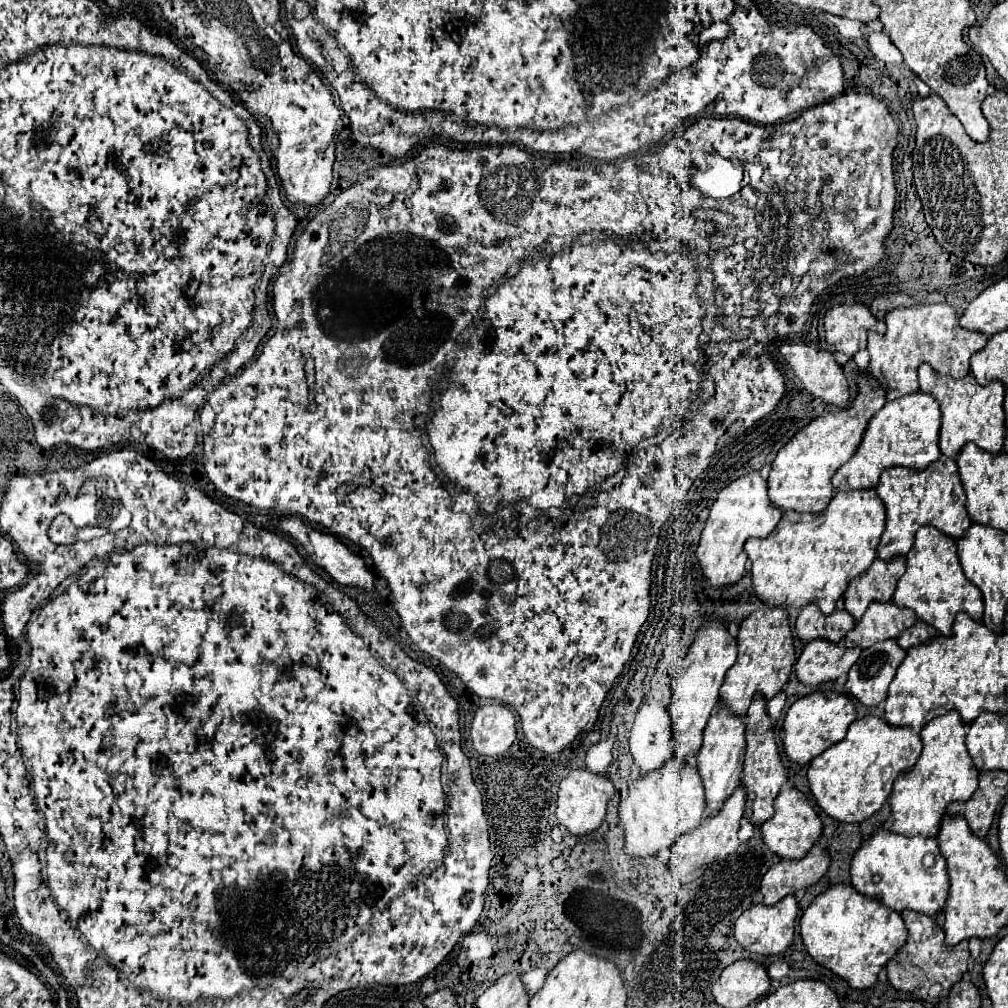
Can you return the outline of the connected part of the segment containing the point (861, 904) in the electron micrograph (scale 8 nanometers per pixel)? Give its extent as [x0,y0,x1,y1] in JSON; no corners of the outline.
[800,885,908,989]

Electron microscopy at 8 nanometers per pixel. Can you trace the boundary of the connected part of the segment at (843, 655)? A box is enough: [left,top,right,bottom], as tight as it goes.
[796,639,860,685]

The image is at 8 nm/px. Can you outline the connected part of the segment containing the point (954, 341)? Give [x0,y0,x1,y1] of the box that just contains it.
[868,303,988,399]

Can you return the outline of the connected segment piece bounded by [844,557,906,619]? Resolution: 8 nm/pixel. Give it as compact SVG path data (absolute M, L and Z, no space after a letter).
M876 557L868 571L860 577L854 577L844 591L846 611L852 613L854 619L860 619L870 601L890 601L896 589L896 581L904 575L904 569L904 557L894 557L892 561Z

